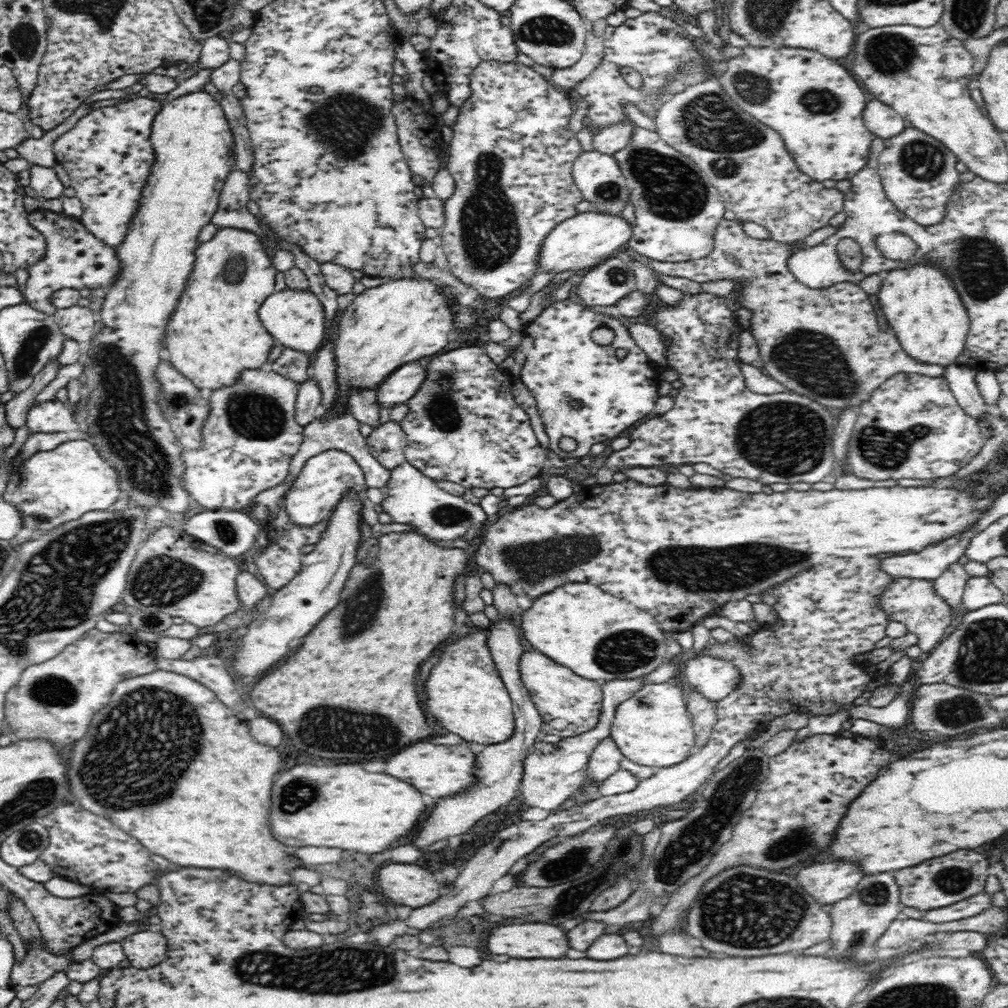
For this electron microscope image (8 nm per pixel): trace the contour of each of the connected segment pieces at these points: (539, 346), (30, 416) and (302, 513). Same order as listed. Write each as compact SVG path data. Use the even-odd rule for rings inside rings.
M566 297L561 301L556 301L550 305L550 308L545 308L543 312L536 318L533 322L528 323L523 328L523 337L524 342L521 346L521 352L526 355L526 362L521 366L521 374L520 374L520 382L526 385L528 391L530 391L531 395L535 397L537 412L542 420L545 431L549 437L550 446L549 448L560 458L572 458L572 456L586 456L590 452L590 448L596 444L596 442L609 442L610 440L618 437L620 432L624 432L626 428L630 428L632 424L636 424L638 420L642 420L644 416L648 416L650 412L654 411L654 403L658 400L659 395L657 392L658 384L661 382L659 368L657 365L637 344L634 342L634 339L628 333L628 329L624 324L620 324L620 320L616 320L616 318L612 318L610 316L605 316L604 314L596 314L596 312L592 312L591 308L584 308L582 304L574 303L574 301L570 301ZM594 328L610 328L610 330L614 331L615 339L610 345L601 346L592 340L590 334L592 334L592 330ZM576 398L580 399L583 402L583 406L581 409L574 410L570 409L570 400L576 400ZM564 436L568 436L568 438L574 438L576 440L578 446L573 451L564 451L558 445L560 442L560 438L564 438Z
M55 398L32 406L26 416L25 426L28 430L28 436L34 433L70 432L70 430L82 428L81 421L77 421L73 417L73 411Z
M338 449L325 450L304 462L300 474L294 480L290 490L283 496L284 512L292 526L312 528L330 516L338 500L348 490L362 492L367 487L362 467L352 456Z

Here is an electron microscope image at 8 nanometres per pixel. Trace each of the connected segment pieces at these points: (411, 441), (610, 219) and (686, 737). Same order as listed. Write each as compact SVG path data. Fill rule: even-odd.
M468 345L456 349L451 349L445 353L436 354L427 358L426 362L426 378L414 396L407 400L405 404L408 406L409 412L405 418L399 422L400 427L406 433L407 444L405 448L405 460L417 468L424 476L428 476L435 481L455 482L464 488L512 488L518 484L528 482L532 476L540 475L544 464L548 462L547 454L544 449L540 447L536 434L532 427L530 427L530 417L528 414L516 404L512 394L494 394L494 392L510 392L508 390L508 382L504 384L502 378L508 380L508 372L504 374L498 365L489 357L486 349L477 345Z
M578 213L572 218L560 222L542 240L537 257L537 274L553 273L554 275L568 270L582 274L599 266L601 262L610 259L614 252L626 244L633 235L630 225L620 215L606 215L602 213Z
M668 681L648 683L614 710L609 740L635 765L662 769L687 760L695 746L695 732L682 689Z

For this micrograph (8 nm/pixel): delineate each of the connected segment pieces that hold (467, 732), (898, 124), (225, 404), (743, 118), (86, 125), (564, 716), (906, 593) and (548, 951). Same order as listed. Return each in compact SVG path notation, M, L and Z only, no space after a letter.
M459 633L456 644L446 644L438 664L426 680L428 710L448 732L480 746L509 740L515 730L513 702L490 652L487 634Z
M872 98L866 104L864 124L875 137L883 140L898 136L908 126L905 118L902 118L893 106L878 102L877 98Z
M244 369L238 372L237 382L212 391L210 410L202 422L202 446L183 448L180 458L184 470L180 474L182 489L190 499L210 511L242 511L250 506L260 492L278 486L288 476L288 464L302 444L304 426L295 418L299 384L273 370Z
M713 76L704 82L692 85L668 99L657 110L656 129L679 154L691 158L708 177L708 182L718 189L725 208L732 210L738 221L756 222L769 231L768 238L786 245L796 245L818 228L830 224L830 219L842 212L845 193L824 187L820 182L804 174L786 148L783 138L772 127L762 124L757 118L739 108L726 94L720 79Z
M143 93L126 94L118 98L119 103L112 106L105 106L98 110L91 111L78 120L76 126L61 134L53 142L53 151L57 162L62 164L64 170L70 176L70 184L76 190L76 197L81 200L82 216L81 223L96 238L99 238L106 245L118 248L125 241L131 222L139 207L142 193L155 163L155 152L152 146L150 135L153 118L162 108L162 101L148 97Z
M536 650L522 653L519 671L532 702L539 710L542 723L562 730L562 739L579 736L598 726L603 707L603 690L598 682L576 674L571 668Z
M891 576L890 584L878 594L878 605L888 615L888 620L902 622L910 633L918 637L917 646L924 652L930 653L939 644L942 638L954 626L953 606L945 598L942 598L935 590L933 580L925 578L903 578L903 576Z
M512 924L512 926L494 927L490 932L486 946L492 954L506 954L510 958L560 958L568 950L568 940L564 932L548 924Z

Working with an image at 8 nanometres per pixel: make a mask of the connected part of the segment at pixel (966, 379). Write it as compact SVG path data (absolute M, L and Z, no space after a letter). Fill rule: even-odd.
M952 362L944 366L943 376L948 382L951 392L958 401L958 404L965 410L966 414L980 418L991 408L980 395L976 379L976 369L968 364Z

